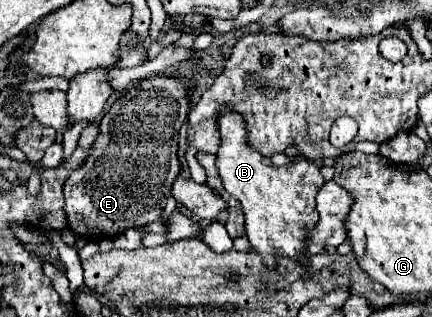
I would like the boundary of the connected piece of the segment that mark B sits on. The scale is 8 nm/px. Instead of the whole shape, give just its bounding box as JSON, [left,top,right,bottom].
[216,112,324,268]

